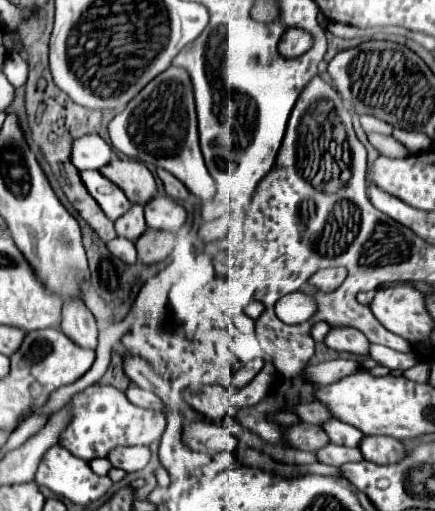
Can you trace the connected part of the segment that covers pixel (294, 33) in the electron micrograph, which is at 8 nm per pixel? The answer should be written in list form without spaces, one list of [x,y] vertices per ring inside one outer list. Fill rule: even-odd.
[[[287,28],[287,32],[281,36],[281,42],[279,42],[279,52],[281,56],[287,56],[287,58],[295,58],[295,56],[301,56],[303,52],[311,50],[311,44],[313,44],[313,36],[307,32],[307,30],[301,30],[301,28]]]

